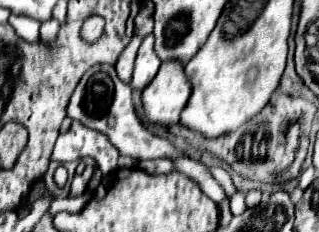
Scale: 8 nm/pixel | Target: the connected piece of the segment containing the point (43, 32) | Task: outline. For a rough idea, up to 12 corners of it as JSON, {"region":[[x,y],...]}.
{"region":[[52,18],[41,24],[40,38],[50,43],[58,35],[61,25]]}

